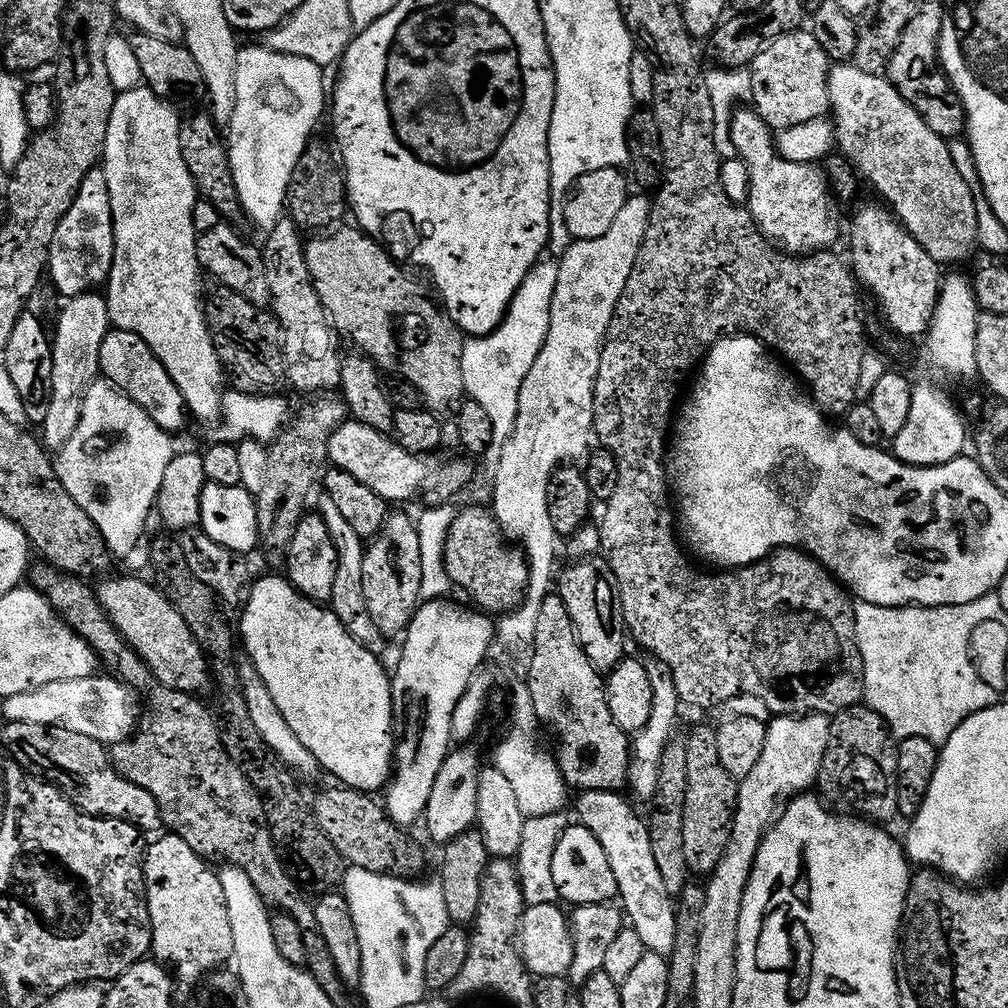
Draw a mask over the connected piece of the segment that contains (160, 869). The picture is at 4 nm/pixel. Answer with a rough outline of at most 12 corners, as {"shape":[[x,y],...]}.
{"shape":[[182,838],[144,849],[151,955],[196,986],[229,963],[217,869]]}

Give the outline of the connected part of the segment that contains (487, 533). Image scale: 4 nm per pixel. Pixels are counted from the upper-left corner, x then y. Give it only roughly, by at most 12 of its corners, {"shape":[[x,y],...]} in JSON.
{"shape":[[489,509],[453,515],[448,581],[488,614],[528,591],[528,561]]}

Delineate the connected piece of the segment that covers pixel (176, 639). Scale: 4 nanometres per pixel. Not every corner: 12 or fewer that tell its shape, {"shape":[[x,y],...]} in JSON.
{"shape":[[95,585],[108,621],[166,688],[200,694],[210,661],[159,587]]}

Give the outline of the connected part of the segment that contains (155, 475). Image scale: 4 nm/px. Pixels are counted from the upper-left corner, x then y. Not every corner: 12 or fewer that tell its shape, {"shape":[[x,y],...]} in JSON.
{"shape":[[97,378],[55,453],[113,557],[139,542],[178,451]]}

